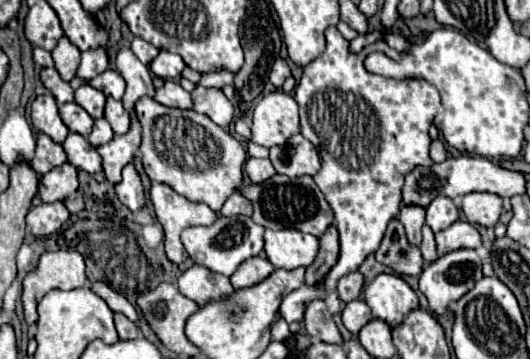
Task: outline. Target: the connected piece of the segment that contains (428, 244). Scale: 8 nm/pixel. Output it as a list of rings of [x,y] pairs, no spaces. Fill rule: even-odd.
[[[423,226],[423,242],[421,242],[421,254],[423,254],[423,260],[425,262],[435,262],[439,256],[435,252],[435,238],[433,238],[433,232],[429,226]]]

